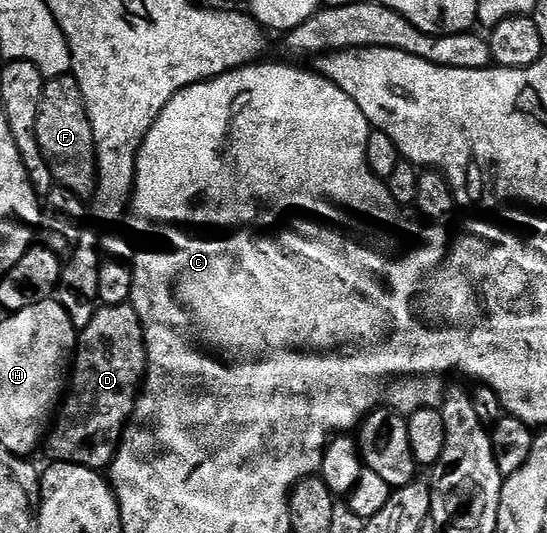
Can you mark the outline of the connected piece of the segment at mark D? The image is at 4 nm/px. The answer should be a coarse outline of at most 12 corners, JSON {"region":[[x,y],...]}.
{"region":[[132,304],[80,330],[47,433],[57,463],[108,470],[149,372]]}

